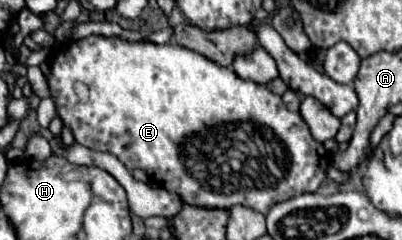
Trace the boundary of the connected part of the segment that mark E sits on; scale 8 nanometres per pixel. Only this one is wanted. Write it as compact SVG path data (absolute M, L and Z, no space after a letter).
M101 35L71 39L71 41L67 41L67 47L61 45L55 51L55 57L51 61L51 73L47 77L47 85L49 85L51 97L57 105L57 113L61 117L63 125L67 125L71 129L71 133L79 145L85 145L95 151L107 151L107 153L113 151L113 155L129 171L143 169L151 181L155 181L157 185L161 185L163 189L167 189L171 193L179 195L183 199L183 203L187 203L187 205L215 207L215 209L231 209L233 205L243 205L243 207L249 207L249 209L255 209L255 211L267 215L267 211L275 203L287 201L301 193L317 191L327 175L329 153L323 149L323 145L319 141L315 141L311 137L311 131L309 131L307 123L303 121L303 117L299 113L287 111L287 107L283 107L283 101L279 95L271 93L265 85L259 85L253 81L243 81L235 75L233 69L219 67L217 63L211 63L207 57L203 57L195 51L187 51L185 47L179 47L179 45L169 45L169 43L157 45L151 41L125 41L119 37L101 37Z

